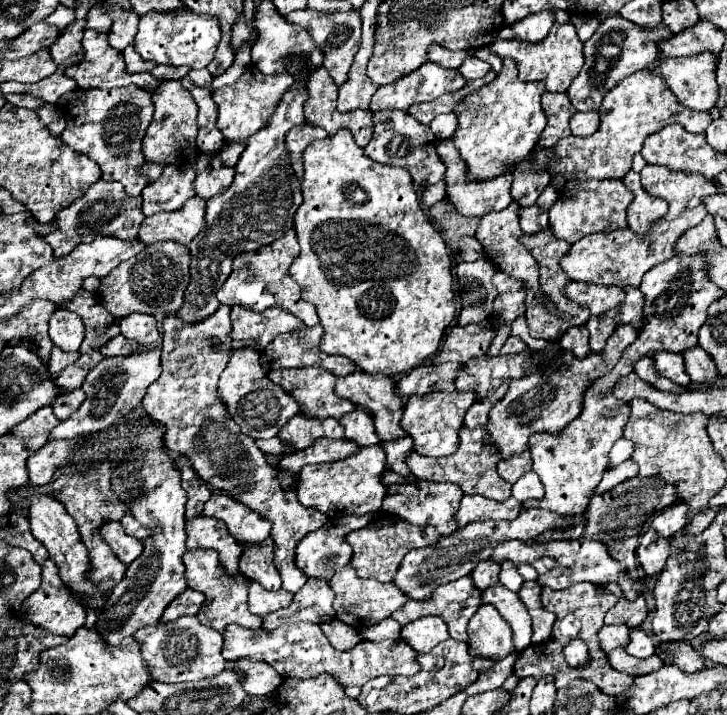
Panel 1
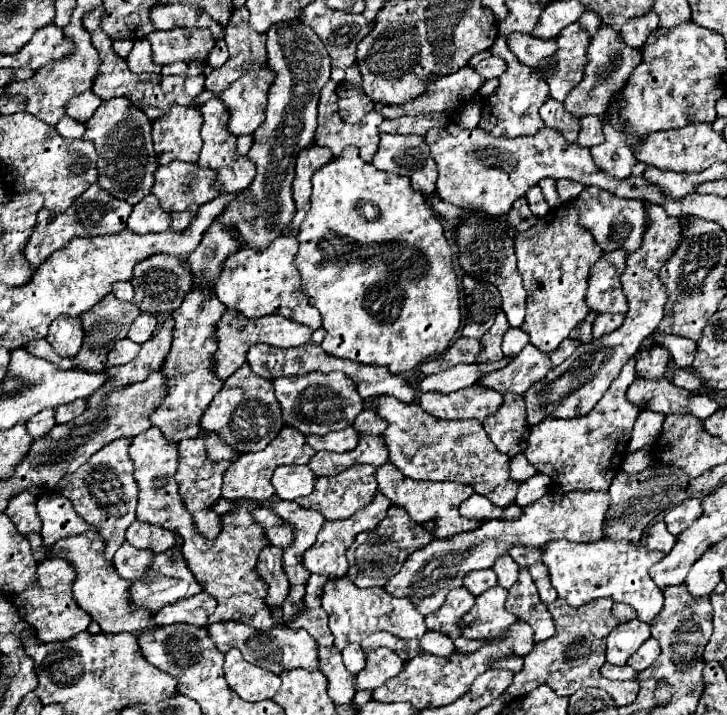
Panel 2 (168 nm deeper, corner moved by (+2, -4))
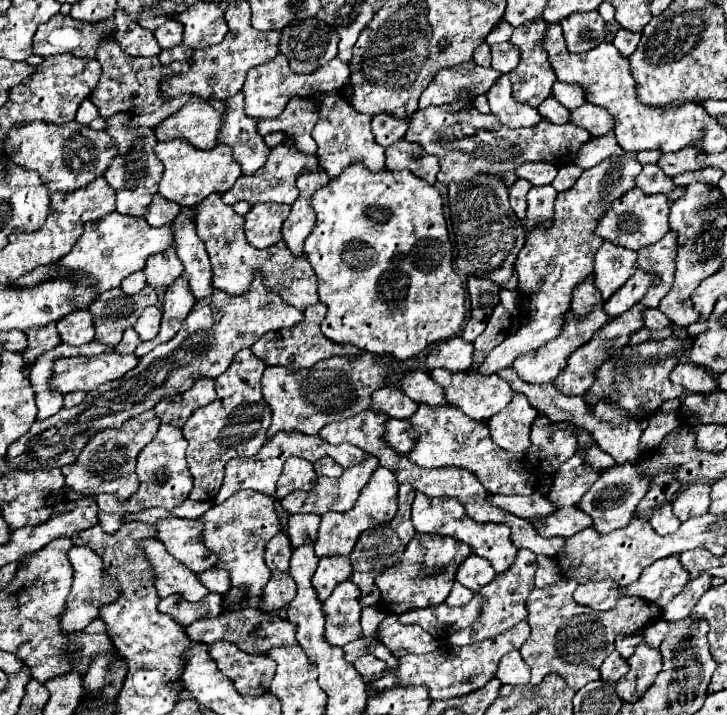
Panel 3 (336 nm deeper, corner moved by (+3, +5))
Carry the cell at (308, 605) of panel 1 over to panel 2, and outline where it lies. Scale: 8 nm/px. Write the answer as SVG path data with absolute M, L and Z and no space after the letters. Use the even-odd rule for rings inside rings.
M311 575L305 587L305 597L303 597L303 605L305 609L317 609L321 607L321 595L323 595L323 585L325 585L325 577L321 575Z

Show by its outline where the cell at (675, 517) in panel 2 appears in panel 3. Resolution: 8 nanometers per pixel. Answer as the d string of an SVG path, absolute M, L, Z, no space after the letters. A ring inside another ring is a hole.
M698 482L690 484L686 490L678 494L678 498L672 502L674 514L680 522L686 522L686 518L702 516L710 508L710 482Z

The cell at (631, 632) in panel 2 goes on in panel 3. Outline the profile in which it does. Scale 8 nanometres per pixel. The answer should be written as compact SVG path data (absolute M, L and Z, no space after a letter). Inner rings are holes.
M642 632L632 634L632 636L618 636L616 638L616 650L620 652L622 658L630 658L634 654L634 648L642 642Z

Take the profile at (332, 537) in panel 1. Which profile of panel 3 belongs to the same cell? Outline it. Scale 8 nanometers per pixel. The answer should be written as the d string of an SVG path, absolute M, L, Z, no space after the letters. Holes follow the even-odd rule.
M378 466L370 478L370 482L362 488L362 496L358 498L358 502L354 504L354 508L350 512L326 512L322 516L322 524L320 524L320 532L318 532L318 540L314 544L316 556L350 556L358 536L364 530L370 530L378 524L390 522L394 518L398 510L398 480L394 476L392 470L386 470L382 466Z

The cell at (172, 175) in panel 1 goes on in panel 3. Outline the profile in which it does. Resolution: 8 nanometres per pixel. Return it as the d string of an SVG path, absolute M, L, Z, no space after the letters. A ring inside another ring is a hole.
M178 138L170 142L158 142L154 150L156 150L156 156L162 160L162 164L166 166L160 182L160 194L180 206L196 206L212 192L224 194L234 186L236 178L240 176L240 166L238 162L234 162L230 154L230 146L198 150L196 146L190 146L190 142Z

